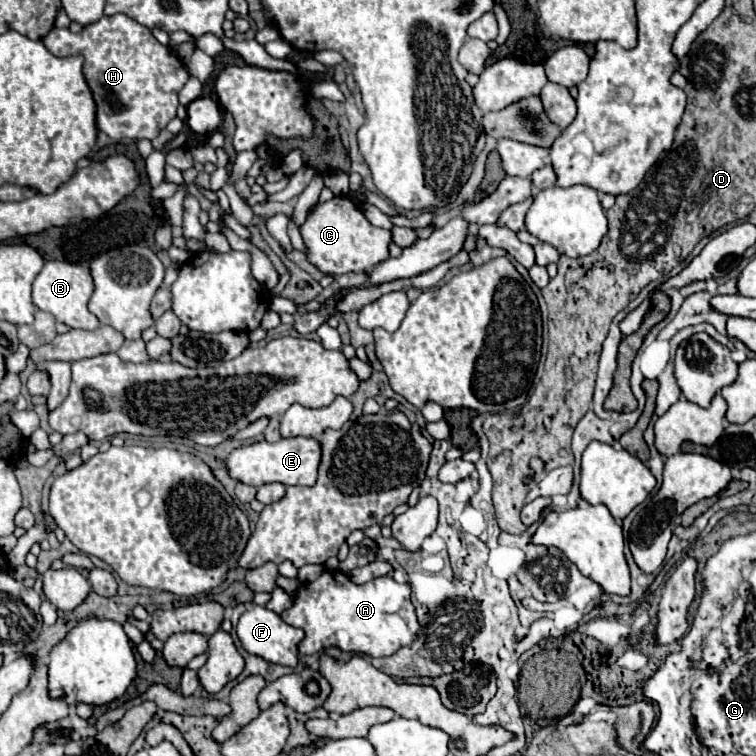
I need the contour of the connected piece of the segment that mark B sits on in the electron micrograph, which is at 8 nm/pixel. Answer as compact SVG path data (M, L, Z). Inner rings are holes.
M49 260L43 271L33 281L33 303L41 309L51 313L57 321L73 327L73 329L87 329L93 331L99 327L99 319L87 309L89 297L93 295L94 283L89 273L88 263L67 263L65 260Z

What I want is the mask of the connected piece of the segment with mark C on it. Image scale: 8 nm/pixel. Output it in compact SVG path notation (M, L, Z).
M333 197L317 205L315 213L307 217L305 225L301 227L303 241L307 245L307 259L317 265L327 275L349 273L349 271L369 271L377 261L385 261L389 253L389 243L393 241L391 231L379 229L367 221L363 209L351 197Z

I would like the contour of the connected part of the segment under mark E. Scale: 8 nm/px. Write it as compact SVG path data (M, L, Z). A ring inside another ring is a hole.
M291 437L279 439L277 443L255 443L247 447L235 449L227 459L227 471L233 479L243 481L245 485L261 487L267 483L283 483L283 485L315 485L317 481L317 465L321 461L321 441L311 437Z

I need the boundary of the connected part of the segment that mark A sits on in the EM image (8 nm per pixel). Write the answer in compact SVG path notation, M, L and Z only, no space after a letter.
M323 571L319 579L313 583L305 583L299 587L299 591L293 597L293 607L281 613L281 619L293 627L299 627L305 631L305 639L299 643L301 655L313 655L321 649L335 645L341 651L349 653L363 653L371 657L387 657L393 655L397 649L411 645L417 639L419 623L415 617L415 607L411 603L411 587L407 583L397 583L393 577L377 577L369 583L355 585L345 573L341 571Z

